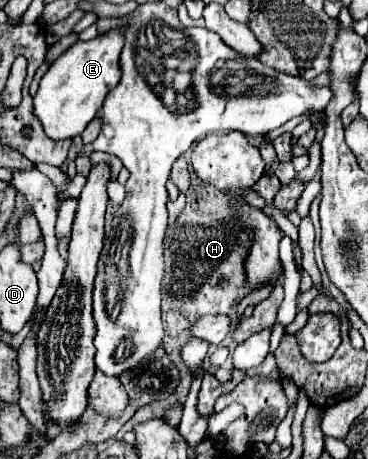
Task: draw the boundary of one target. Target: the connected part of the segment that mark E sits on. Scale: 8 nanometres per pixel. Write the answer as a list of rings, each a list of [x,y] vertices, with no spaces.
[[[122,25],[90,41],[76,41],[44,73],[40,89],[34,95],[34,115],[42,121],[44,131],[50,139],[76,137],[96,117],[108,91],[112,91],[118,85],[118,79],[122,77],[118,59],[126,39],[126,31],[128,25]]]

